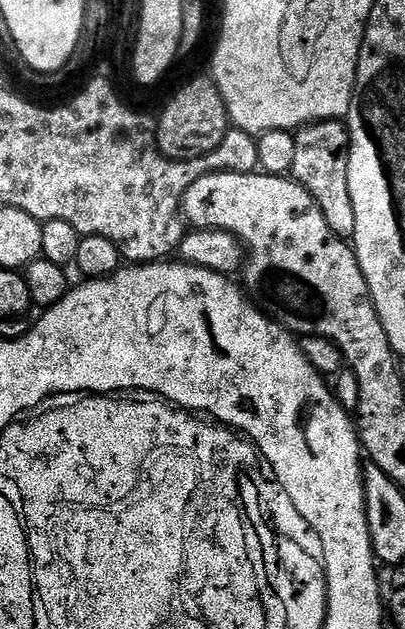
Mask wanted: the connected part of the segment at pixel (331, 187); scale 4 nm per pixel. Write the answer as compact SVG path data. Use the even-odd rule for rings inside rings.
M338 119L310 123L296 133L295 142L295 165L317 163L317 176L311 174L307 180L305 179L305 182L323 212L328 226L330 227L333 222L341 222L341 218L349 218L349 222L355 222L354 206L351 204L349 185L347 184L348 127ZM335 125L337 125L337 130L329 130L329 126Z

